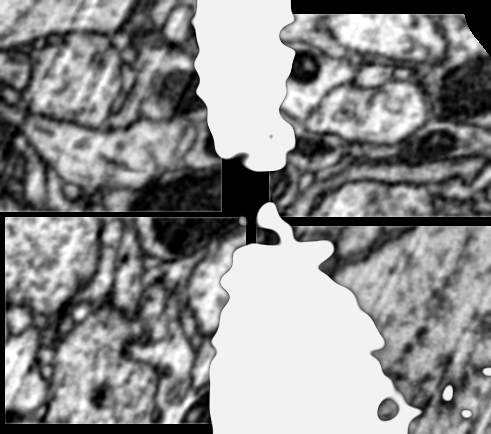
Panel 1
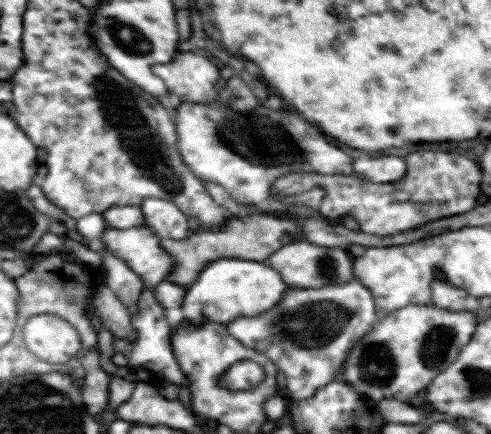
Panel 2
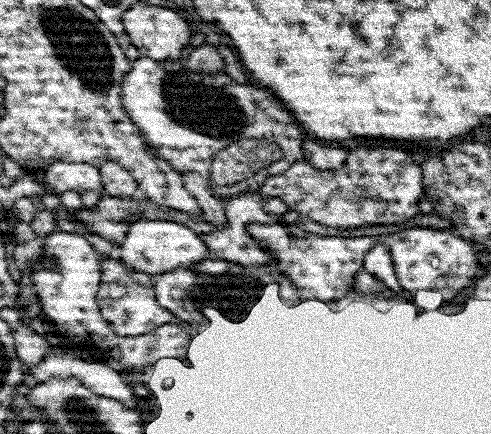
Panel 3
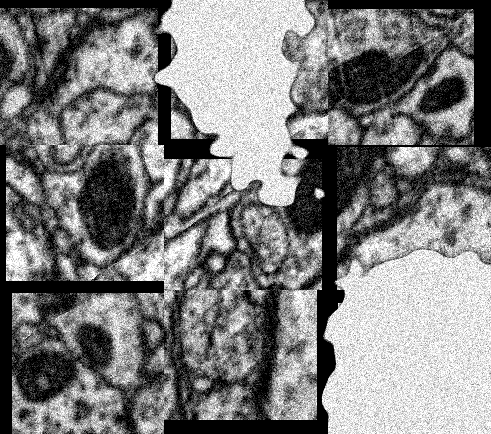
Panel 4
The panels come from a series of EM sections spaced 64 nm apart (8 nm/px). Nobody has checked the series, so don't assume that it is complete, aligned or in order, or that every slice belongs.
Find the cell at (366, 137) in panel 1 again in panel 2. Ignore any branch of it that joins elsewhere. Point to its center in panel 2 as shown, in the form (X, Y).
(488, 263)

